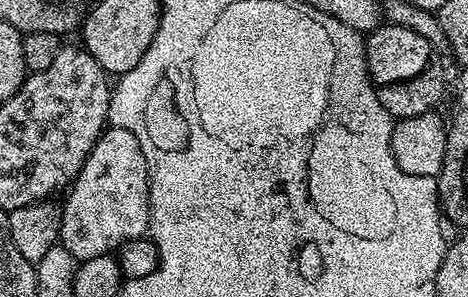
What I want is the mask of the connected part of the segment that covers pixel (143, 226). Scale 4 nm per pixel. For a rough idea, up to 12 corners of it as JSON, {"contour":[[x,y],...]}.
{"contour":[[109,126],[61,206],[78,263],[149,229],[139,140]]}

